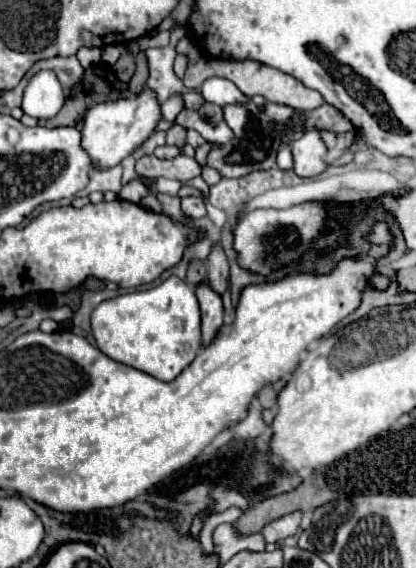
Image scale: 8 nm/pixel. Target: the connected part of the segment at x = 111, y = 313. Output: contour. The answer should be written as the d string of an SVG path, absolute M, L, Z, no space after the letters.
M175 275L153 289L117 295L99 303L91 317L91 329L97 347L107 357L161 381L177 377L201 349L201 313L197 297L191 285Z

